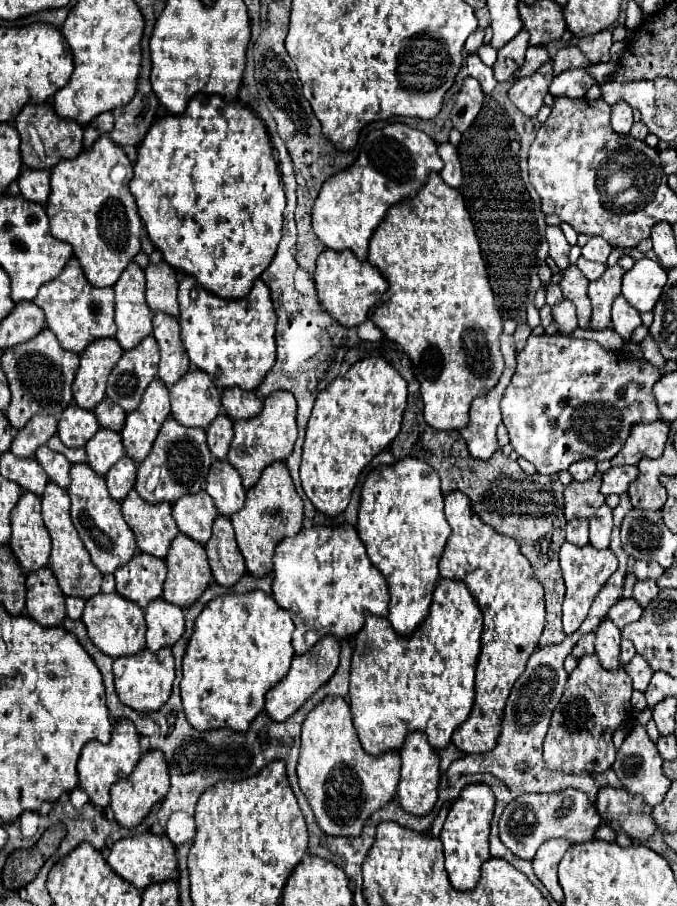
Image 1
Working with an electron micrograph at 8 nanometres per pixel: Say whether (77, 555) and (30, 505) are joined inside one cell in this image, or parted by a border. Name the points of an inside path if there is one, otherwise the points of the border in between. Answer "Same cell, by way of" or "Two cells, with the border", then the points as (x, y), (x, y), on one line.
Two cells, with the border (40, 496), (42, 503), (42, 518), (45, 527), (49, 532), (52, 545), (48, 566)

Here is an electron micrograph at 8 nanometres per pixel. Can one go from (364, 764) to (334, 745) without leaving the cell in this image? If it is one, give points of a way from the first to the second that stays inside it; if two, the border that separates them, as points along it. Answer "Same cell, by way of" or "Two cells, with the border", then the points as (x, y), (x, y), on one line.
Same cell, by way of (352, 745)

